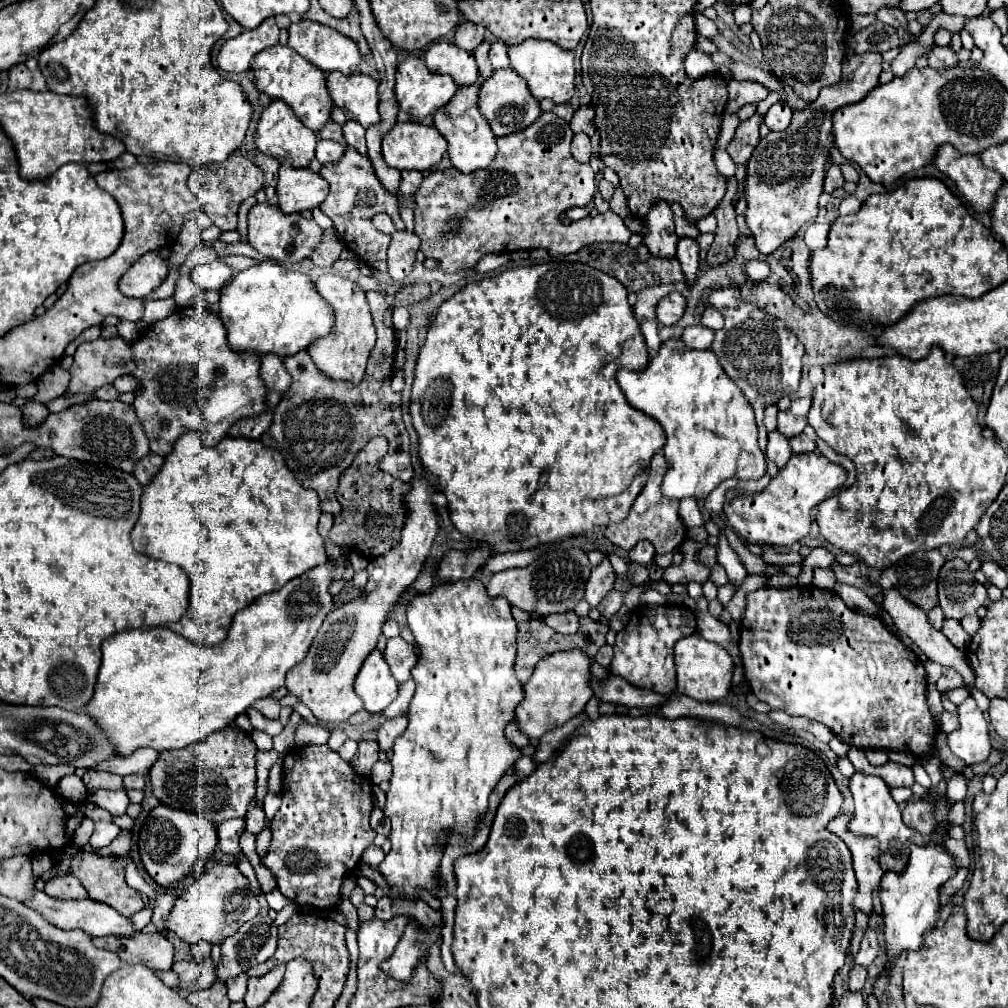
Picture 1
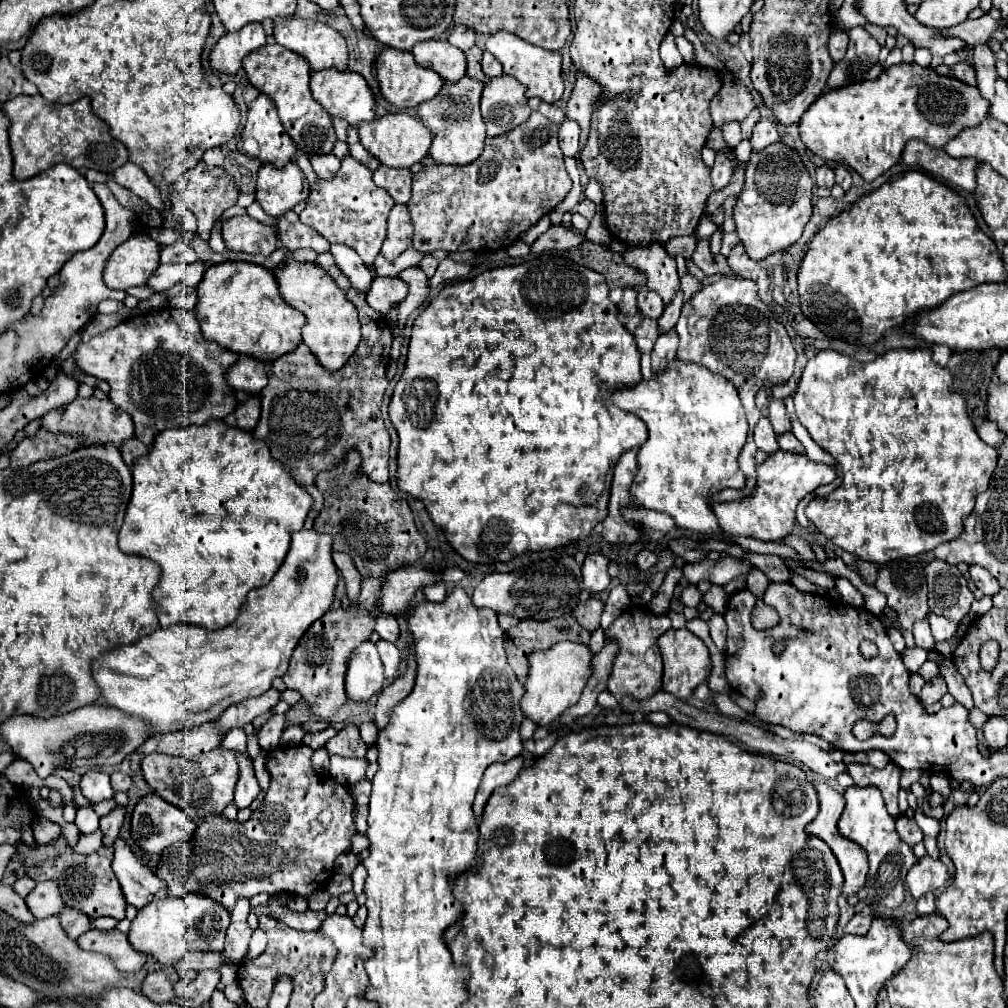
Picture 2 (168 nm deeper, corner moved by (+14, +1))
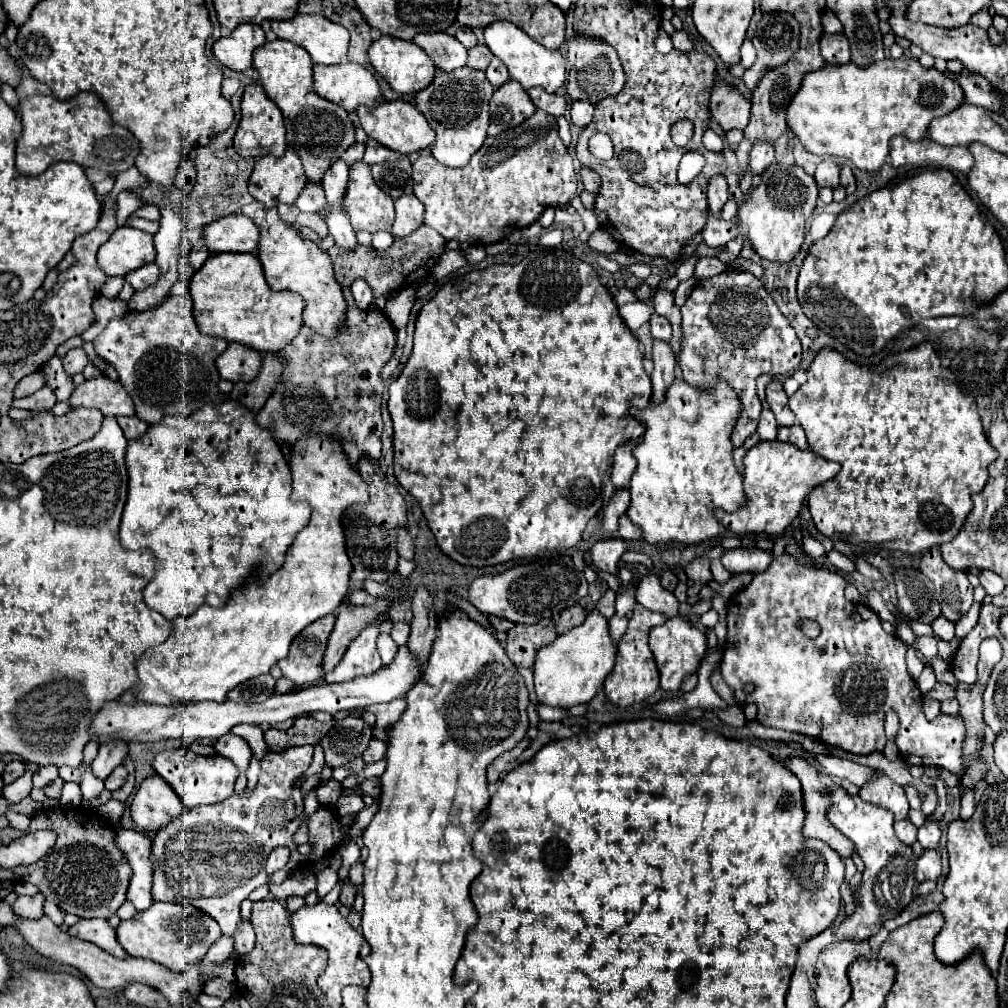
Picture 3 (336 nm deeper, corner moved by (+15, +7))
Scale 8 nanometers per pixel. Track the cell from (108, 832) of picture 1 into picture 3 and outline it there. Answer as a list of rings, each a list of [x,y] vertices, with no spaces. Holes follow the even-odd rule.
[[[83,764],[81,766],[81,794],[85,800],[93,800],[101,794],[101,790],[105,788],[101,780],[97,780],[97,776],[93,776],[93,770],[91,770],[91,764]]]

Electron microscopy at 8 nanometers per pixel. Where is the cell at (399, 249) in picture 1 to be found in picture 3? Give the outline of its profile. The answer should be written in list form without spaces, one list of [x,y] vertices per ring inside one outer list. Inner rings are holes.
[[[401,196],[395,202],[395,224],[391,228],[393,236],[409,236],[413,230],[417,230],[423,224],[425,206],[417,200],[417,196]]]

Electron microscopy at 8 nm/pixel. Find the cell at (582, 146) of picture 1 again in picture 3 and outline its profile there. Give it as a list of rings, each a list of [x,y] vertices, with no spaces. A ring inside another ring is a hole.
[[[577,100],[577,102],[573,102],[571,108],[569,108],[571,124],[579,126],[579,128],[585,128],[593,120],[593,112],[595,112],[595,106],[589,104],[589,100]]]

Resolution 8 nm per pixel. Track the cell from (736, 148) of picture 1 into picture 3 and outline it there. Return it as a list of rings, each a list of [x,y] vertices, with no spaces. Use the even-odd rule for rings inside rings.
[[[715,176],[711,182],[709,182],[709,214],[713,218],[721,218],[721,210],[727,202],[727,182],[725,182],[725,176]]]

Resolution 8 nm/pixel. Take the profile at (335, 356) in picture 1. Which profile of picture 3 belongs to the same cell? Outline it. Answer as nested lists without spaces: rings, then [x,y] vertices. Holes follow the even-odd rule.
[[[255,200],[243,208],[243,214],[251,218],[259,230],[259,262],[265,272],[265,280],[273,290],[293,290],[297,292],[303,302],[303,322],[319,332],[325,338],[333,338],[343,328],[345,320],[345,298],[341,292],[341,286],[335,280],[333,264],[329,260],[329,254],[311,238],[305,238],[301,232],[297,232],[291,224],[283,222],[277,214],[277,208],[265,208],[263,204],[257,204]]]

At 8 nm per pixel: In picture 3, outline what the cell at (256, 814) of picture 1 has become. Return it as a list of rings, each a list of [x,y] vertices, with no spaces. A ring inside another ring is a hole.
[[[225,734],[221,738],[215,740],[213,744],[215,752],[229,758],[241,772],[245,772],[249,768],[249,760],[251,760],[251,750],[247,746],[247,742],[235,734]]]

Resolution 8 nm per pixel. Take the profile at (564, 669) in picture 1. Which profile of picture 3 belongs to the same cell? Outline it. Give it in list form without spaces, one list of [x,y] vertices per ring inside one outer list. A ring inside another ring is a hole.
[[[595,608],[595,610],[589,612],[587,620],[581,626],[573,628],[565,636],[559,636],[553,644],[549,644],[549,646],[545,646],[537,652],[537,660],[535,660],[535,692],[537,692],[537,698],[545,706],[559,706],[559,708],[587,704],[597,694],[597,690],[603,686],[609,670],[615,666],[615,658],[617,658],[617,646],[615,646],[611,634],[609,634],[609,622]]]

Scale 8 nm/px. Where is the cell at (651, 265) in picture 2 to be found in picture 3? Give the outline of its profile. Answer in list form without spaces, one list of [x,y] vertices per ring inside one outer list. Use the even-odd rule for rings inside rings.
[[[657,290],[655,292],[655,298],[653,298],[653,306],[655,306],[655,312],[659,316],[665,316],[669,322],[671,322],[671,328],[673,328],[673,338],[669,340],[671,348],[673,348],[673,354],[677,358],[677,348],[681,346],[681,312],[679,308],[675,306],[673,302],[673,292],[667,292],[667,290]]]

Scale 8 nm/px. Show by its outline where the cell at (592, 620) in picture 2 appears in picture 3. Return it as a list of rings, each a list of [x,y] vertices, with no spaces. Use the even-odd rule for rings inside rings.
[[[575,604],[575,606],[567,608],[565,612],[561,612],[559,620],[555,622],[555,624],[557,624],[557,634],[567,634],[571,628],[583,624],[585,618],[587,618],[587,612],[583,610],[583,606]]]

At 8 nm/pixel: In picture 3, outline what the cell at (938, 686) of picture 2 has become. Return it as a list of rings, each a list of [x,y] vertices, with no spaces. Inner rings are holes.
[[[935,684],[935,688],[931,692],[927,692],[927,698],[933,698],[933,700],[951,700],[955,698],[955,688],[947,686],[947,684]]]

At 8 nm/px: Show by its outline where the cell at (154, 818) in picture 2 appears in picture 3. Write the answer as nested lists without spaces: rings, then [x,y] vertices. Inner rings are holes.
[[[157,774],[141,782],[131,804],[131,816],[135,824],[141,830],[153,830],[153,832],[169,824],[181,812],[183,804],[177,792],[173,792],[173,788],[169,788],[169,784],[165,784],[165,780],[161,780],[161,776]]]

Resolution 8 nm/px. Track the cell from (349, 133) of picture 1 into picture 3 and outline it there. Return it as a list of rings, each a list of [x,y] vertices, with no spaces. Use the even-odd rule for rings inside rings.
[[[367,140],[367,144],[365,144],[363,162],[367,162],[367,164],[381,164],[381,162],[399,160],[399,158],[401,158],[401,156],[397,156],[397,152],[389,152],[389,148],[377,144],[375,140]]]

